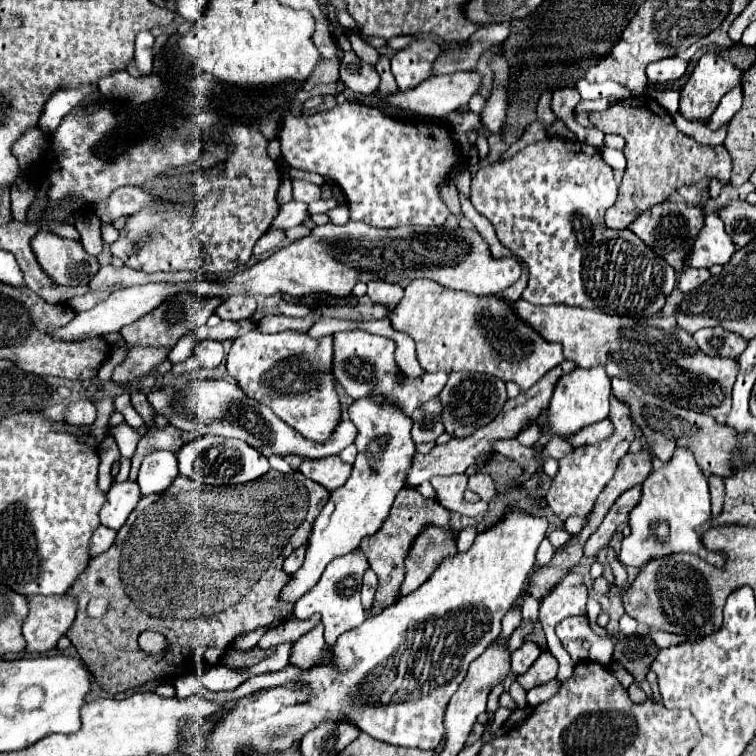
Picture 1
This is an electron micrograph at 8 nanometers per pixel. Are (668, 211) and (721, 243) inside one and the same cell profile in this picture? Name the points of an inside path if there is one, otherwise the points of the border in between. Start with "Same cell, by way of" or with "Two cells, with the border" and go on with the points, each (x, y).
Two cells, with the border (685, 268), (684, 261), (687, 260), (688, 253), (691, 253), (692, 245), (696, 242), (696, 237), (699, 237), (700, 229), (703, 229), (704, 215)

